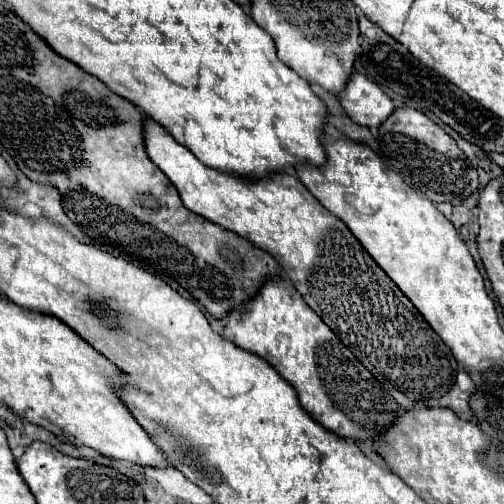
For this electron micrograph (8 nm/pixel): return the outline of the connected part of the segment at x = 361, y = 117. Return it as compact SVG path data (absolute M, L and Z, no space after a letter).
M353 71L347 85L337 95L351 121L365 127L379 127L395 109L393 101L365 75Z

